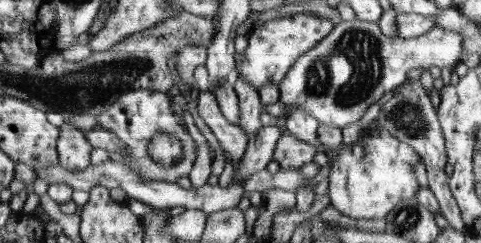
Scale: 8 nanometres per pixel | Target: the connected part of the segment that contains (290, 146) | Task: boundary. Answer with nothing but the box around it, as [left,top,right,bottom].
[272,134,318,169]

